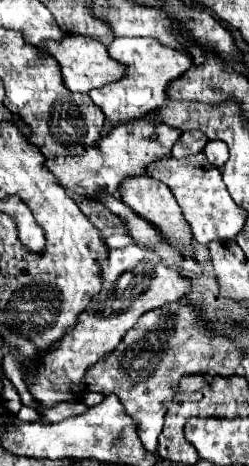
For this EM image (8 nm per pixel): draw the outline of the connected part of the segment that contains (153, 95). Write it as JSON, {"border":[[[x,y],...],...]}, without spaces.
{"border":[[[115,37],[115,41],[107,49],[113,59],[127,65],[127,75],[117,83],[91,91],[89,97],[93,99],[93,103],[105,113],[107,121],[113,125],[133,121],[145,115],[157,123],[163,123],[159,121],[155,111],[167,106],[167,87],[193,65],[191,55],[173,47],[163,47],[157,39],[151,37]]]}

